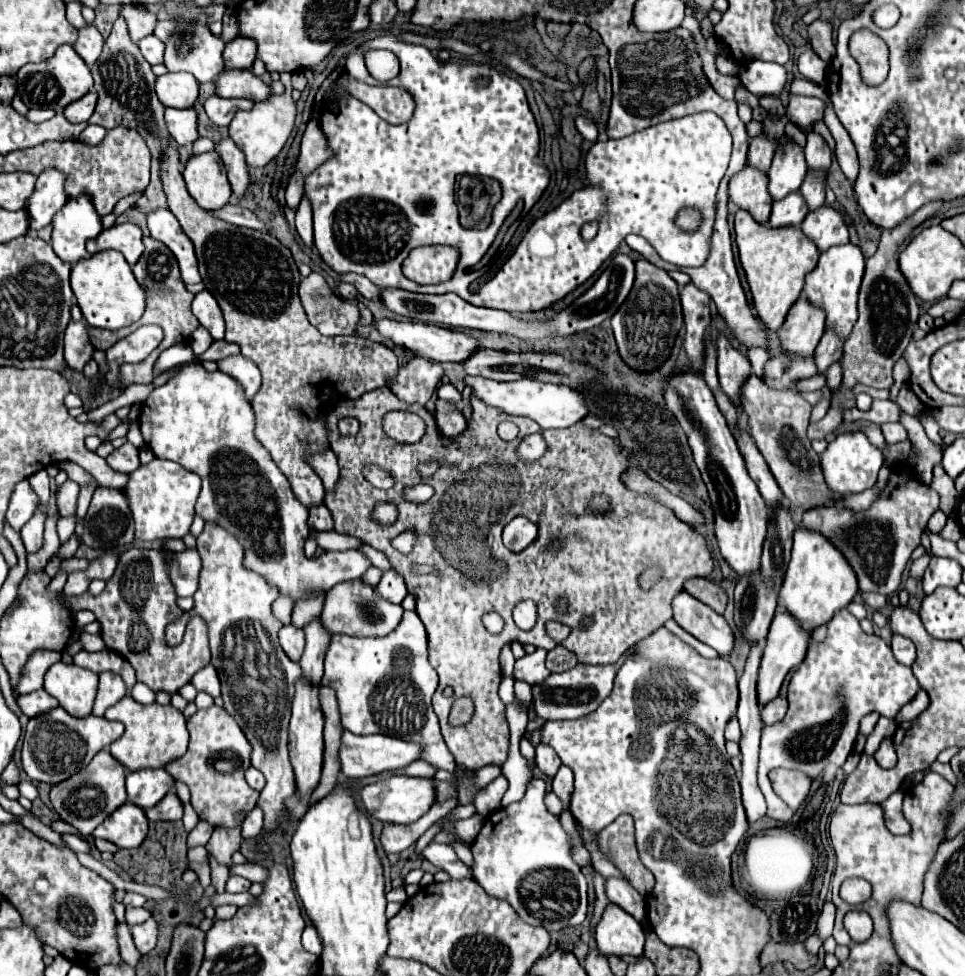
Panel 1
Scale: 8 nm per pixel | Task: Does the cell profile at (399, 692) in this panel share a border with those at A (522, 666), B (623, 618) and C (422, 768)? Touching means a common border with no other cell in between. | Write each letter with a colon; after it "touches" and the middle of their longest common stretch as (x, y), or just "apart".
A: apart
B: touches (437, 716)
C: touches (430, 763)

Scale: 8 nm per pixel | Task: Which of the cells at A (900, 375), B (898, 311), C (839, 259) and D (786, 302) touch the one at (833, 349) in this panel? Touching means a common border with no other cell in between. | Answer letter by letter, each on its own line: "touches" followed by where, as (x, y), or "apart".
A: apart
B: touches (841, 352)
C: touches (835, 333)
D: apart

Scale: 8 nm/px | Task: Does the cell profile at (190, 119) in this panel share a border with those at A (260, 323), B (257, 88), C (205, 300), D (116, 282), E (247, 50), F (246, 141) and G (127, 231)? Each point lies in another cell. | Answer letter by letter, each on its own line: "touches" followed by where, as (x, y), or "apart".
A: touches (174, 140)
B: apart
C: apart
D: apart
E: apart
F: apart
G: apart

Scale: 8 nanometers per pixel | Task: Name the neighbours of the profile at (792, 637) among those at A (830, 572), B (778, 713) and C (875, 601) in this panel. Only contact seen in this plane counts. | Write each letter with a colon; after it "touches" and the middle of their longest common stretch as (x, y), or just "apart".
A: touches (794, 618)
B: touches (770, 700)
C: apart

